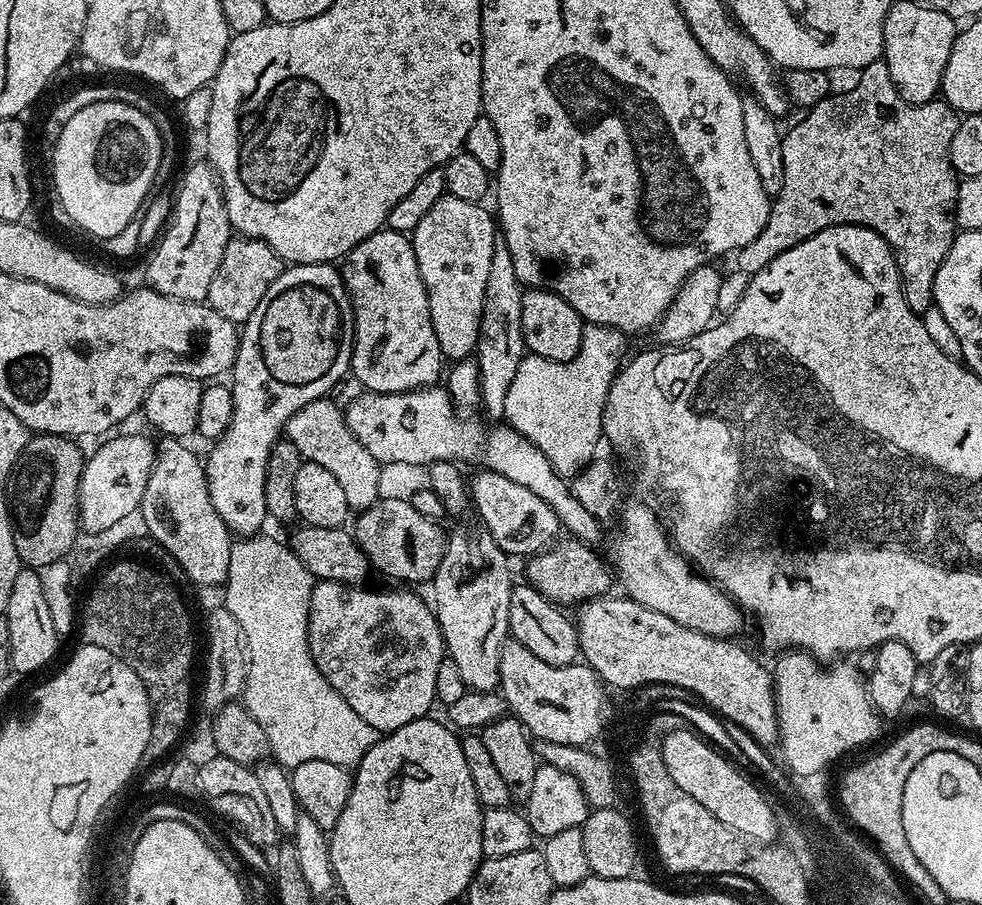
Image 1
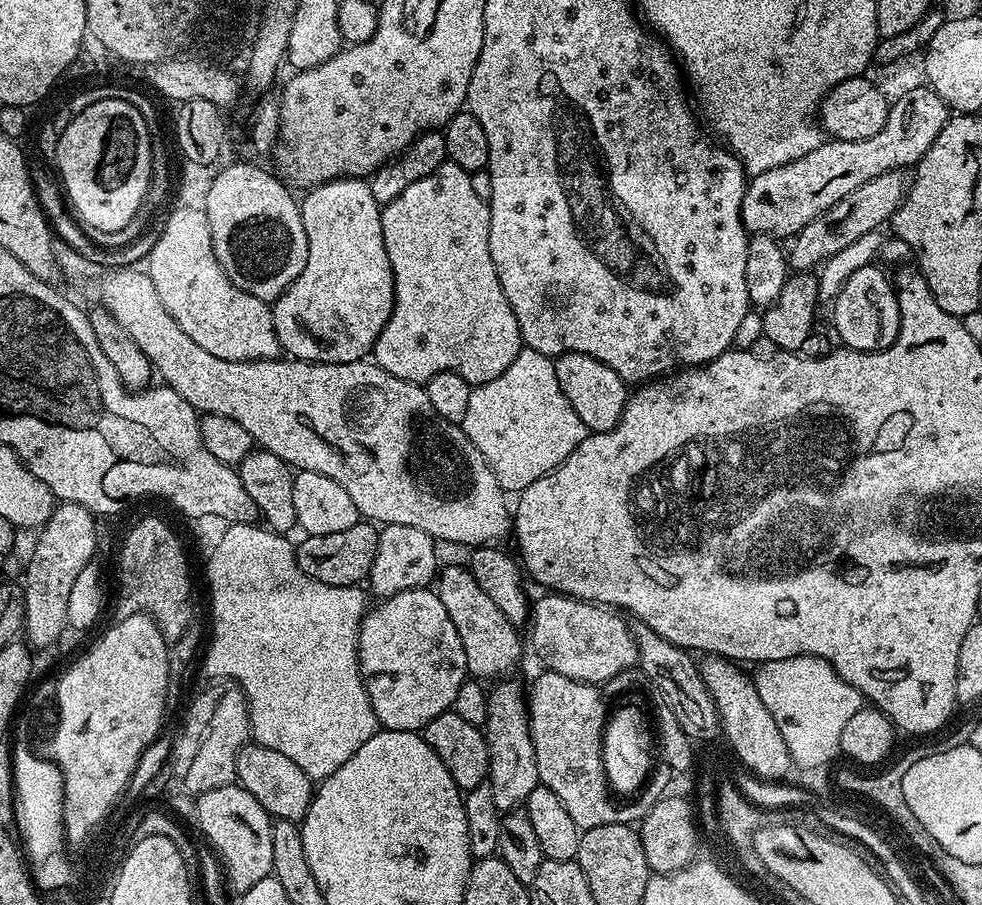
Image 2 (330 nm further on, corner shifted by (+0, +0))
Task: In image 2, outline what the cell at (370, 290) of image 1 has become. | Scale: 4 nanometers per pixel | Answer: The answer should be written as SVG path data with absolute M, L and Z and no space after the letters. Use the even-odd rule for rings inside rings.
M341 176L339 180L327 180L325 184L307 189L303 196L299 201L299 206L302 214L302 230L306 230L306 242L308 243L306 266L302 266L302 274L298 274L298 278L294 282L290 282L287 290L271 305L278 342L281 349L291 359L308 360L311 364L345 364L346 362L363 360L376 345L378 334L382 334L382 330L394 310L394 274L390 266L390 254L386 254L386 242L382 238L382 218L380 217L382 206L374 198L368 180L355 176Z

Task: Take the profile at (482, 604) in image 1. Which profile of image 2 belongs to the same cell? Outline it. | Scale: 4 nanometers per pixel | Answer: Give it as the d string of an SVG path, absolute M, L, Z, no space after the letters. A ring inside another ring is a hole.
M504 678L495 685L496 689L488 692L488 713L482 729L484 740L488 743L488 778L487 784L490 790L494 790L494 806L502 814L517 811L530 798L530 790L534 790L540 782L538 774L538 762L534 754L534 742L530 734L530 722L528 721L528 702L526 699L525 685L520 685L513 678Z

